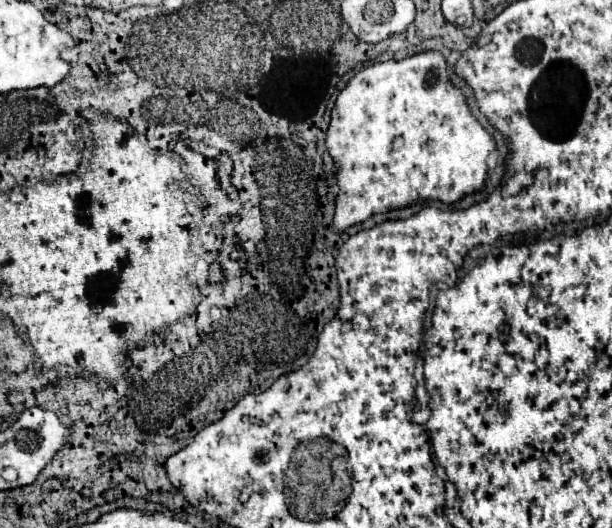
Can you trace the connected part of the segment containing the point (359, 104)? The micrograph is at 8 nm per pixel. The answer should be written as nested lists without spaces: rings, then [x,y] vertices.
[[[422,50],[414,56],[378,62],[356,72],[338,94],[326,132],[326,150],[336,164],[334,176],[340,192],[336,196],[334,230],[342,234],[374,214],[408,208],[422,200],[454,204],[468,194],[484,190],[488,182],[486,158],[496,150],[496,140],[472,116],[466,94],[450,82],[444,54]]]

